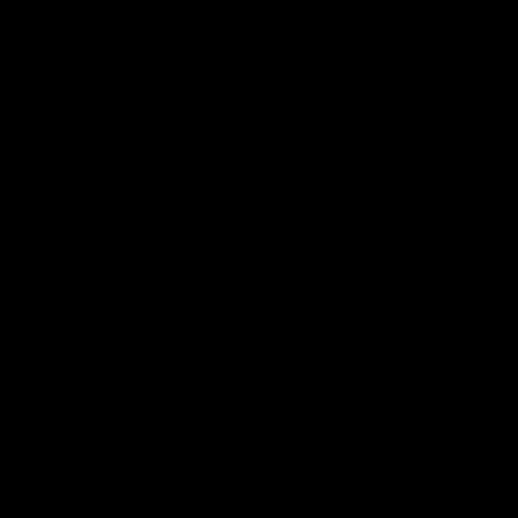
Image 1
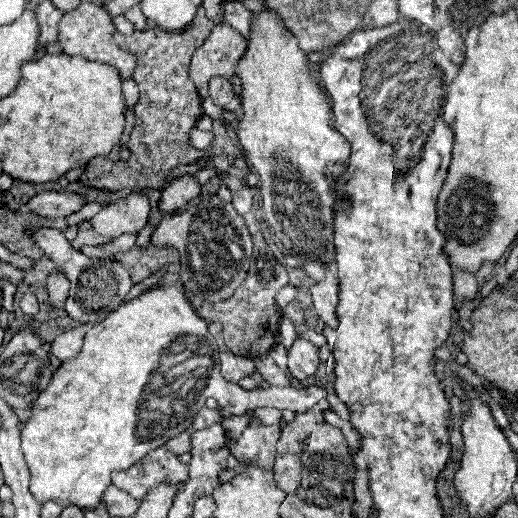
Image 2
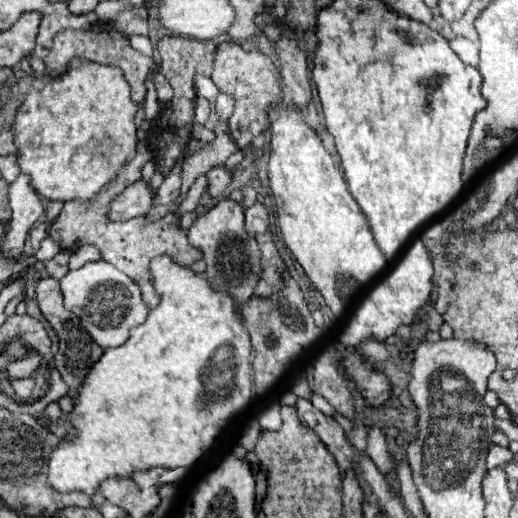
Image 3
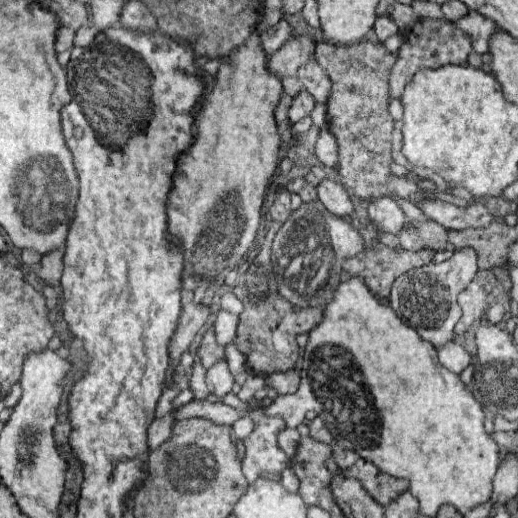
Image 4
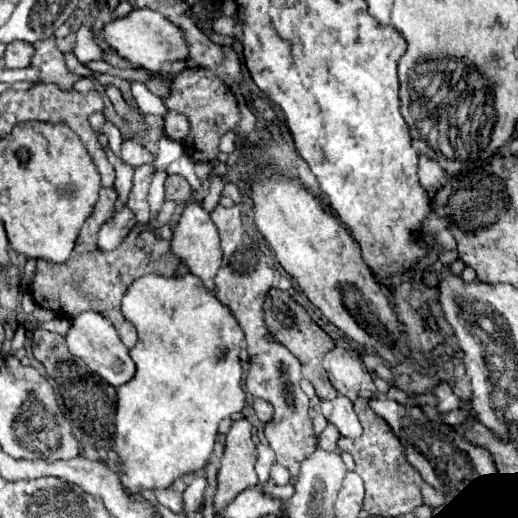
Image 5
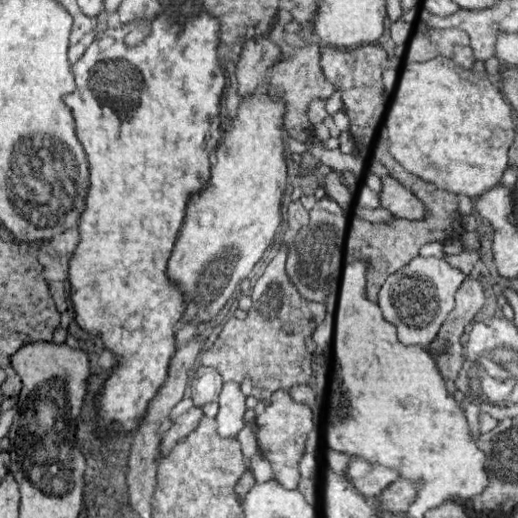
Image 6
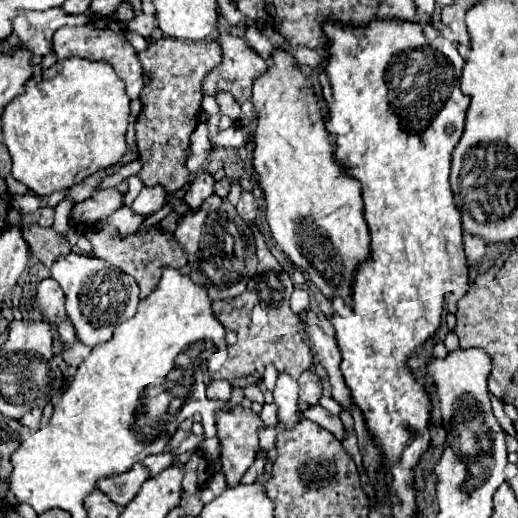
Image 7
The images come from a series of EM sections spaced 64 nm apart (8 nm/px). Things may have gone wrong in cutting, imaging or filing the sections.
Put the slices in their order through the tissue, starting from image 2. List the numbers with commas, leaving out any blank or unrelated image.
2, 4, 7, 6, 3, 5

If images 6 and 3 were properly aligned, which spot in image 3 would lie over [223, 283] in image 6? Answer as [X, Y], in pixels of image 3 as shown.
[337, 288]

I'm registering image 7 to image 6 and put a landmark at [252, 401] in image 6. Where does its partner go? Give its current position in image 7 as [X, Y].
[266, 403]

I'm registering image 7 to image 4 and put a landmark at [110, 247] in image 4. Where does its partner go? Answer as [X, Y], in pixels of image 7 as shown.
[419, 243]

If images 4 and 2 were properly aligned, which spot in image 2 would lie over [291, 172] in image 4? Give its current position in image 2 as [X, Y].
[230, 161]

